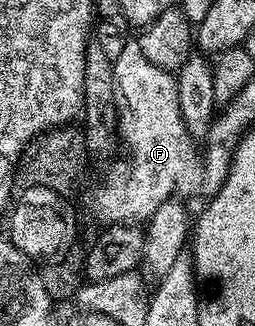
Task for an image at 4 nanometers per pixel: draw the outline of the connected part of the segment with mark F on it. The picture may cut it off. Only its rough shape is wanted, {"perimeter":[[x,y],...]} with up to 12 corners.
{"perimeter":[[115,61],[127,157],[91,192],[100,225],[150,220],[203,184],[176,77]]}

